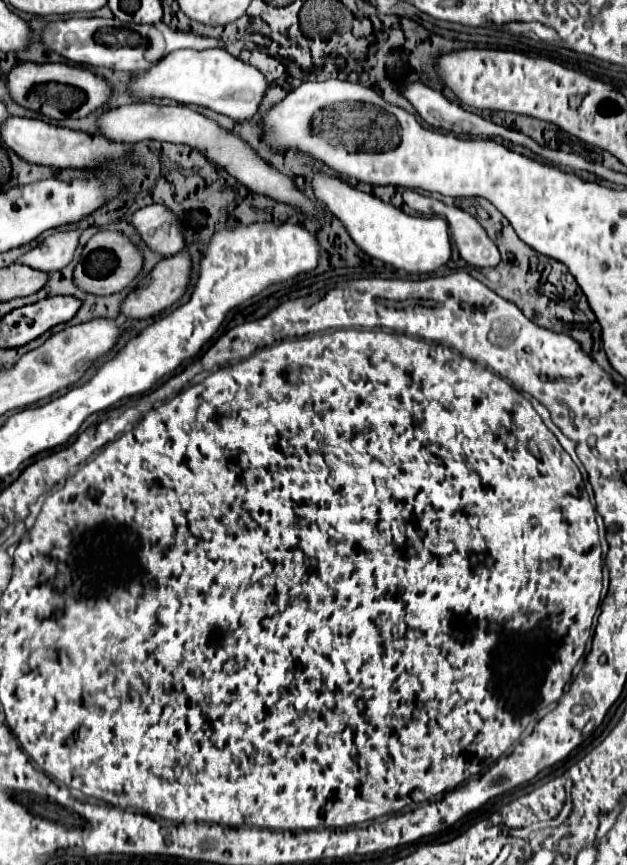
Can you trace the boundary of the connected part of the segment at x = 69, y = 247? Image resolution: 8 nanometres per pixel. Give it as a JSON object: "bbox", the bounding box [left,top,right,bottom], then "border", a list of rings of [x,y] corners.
{"bbox":[19,231,81,273],"border":[[[57,231],[41,241],[35,249],[25,253],[19,261],[31,265],[33,269],[43,269],[45,273],[55,273],[71,263],[77,249],[81,231]]]}

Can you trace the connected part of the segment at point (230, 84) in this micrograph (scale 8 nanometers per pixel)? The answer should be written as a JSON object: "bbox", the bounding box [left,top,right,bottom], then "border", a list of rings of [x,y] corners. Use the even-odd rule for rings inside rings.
{"bbox":[131,49,267,123],"border":[[[179,49],[131,81],[131,91],[137,99],[167,97],[185,105],[201,105],[235,119],[235,123],[251,121],[257,115],[267,87],[267,79],[257,67],[233,57],[227,49]]]}

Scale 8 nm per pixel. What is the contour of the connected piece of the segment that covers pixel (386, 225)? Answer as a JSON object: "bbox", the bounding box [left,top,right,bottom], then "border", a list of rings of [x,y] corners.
{"bbox":[311,171,451,273],"border":[[[315,171],[311,177],[311,189],[315,197],[325,203],[327,211],[335,215],[351,235],[351,239],[369,255],[383,263],[391,263],[395,269],[407,273],[433,273],[451,259],[451,241],[447,223],[439,217],[411,217],[401,209],[385,203],[371,193],[363,193],[347,181]]]}

